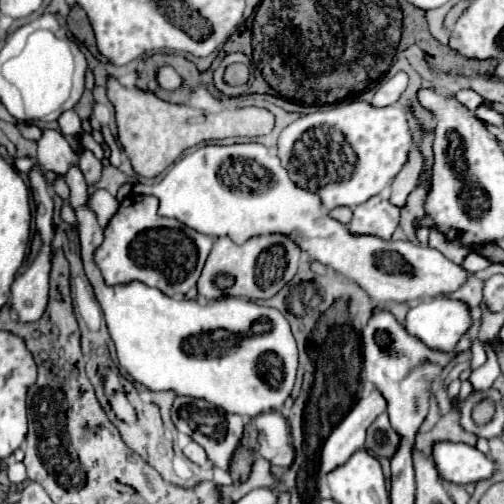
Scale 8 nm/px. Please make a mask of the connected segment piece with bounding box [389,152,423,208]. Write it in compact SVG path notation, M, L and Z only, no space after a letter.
M411 152L407 164L403 166L403 170L395 176L395 180L393 180L391 186L389 186L389 190L391 190L391 192L389 192L389 202L391 202L391 204L395 204L395 206L399 206L399 208L405 204L407 194L409 194L409 192L415 188L415 184L417 184L421 166L423 166L421 154L419 154L419 152Z

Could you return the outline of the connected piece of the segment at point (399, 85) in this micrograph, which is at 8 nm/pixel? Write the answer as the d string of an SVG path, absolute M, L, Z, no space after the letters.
M397 72L391 80L383 82L379 86L379 90L375 92L371 104L373 106L389 106L389 104L395 104L399 100L399 96L405 92L407 88L407 74L405 72Z

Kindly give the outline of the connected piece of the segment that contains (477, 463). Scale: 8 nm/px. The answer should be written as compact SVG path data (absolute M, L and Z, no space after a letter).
M435 442L433 460L443 482L467 484L491 478L493 462L477 448L455 442Z

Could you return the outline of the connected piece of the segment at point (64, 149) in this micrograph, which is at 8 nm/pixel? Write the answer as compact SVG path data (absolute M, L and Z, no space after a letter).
M43 130L43 136L37 140L37 146L37 164L49 172L65 176L69 166L77 166L79 162L79 154L57 130Z

